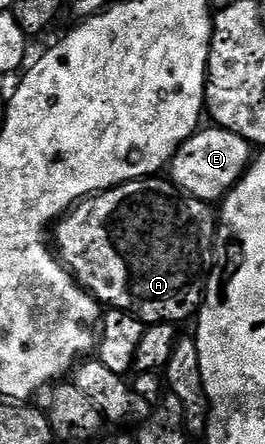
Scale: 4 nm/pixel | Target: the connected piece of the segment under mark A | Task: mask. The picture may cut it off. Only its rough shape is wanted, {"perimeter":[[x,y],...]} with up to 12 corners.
{"perimeter":[[166,178],[76,203],[53,243],[144,325],[202,307],[217,215]]}

